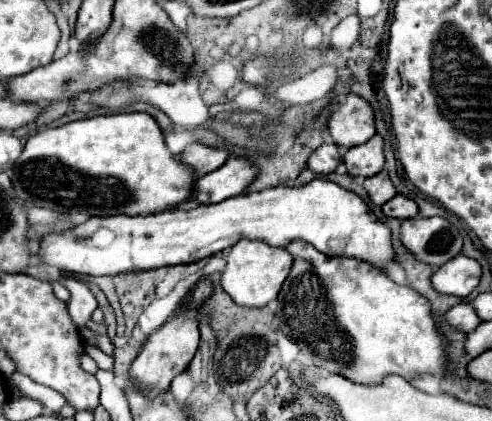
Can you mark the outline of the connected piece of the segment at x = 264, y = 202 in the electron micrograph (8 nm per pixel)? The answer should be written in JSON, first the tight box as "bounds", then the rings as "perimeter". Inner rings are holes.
{"bounds":[38,157,396,275],"perimeter":[[[230,157],[214,173],[200,177],[194,183],[190,199],[182,203],[184,207],[200,207],[168,209],[154,215],[134,217],[90,217],[78,227],[46,233],[38,249],[40,263],[76,275],[118,275],[126,271],[150,271],[166,265],[192,263],[228,249],[240,239],[262,239],[276,247],[286,247],[292,241],[306,241],[324,255],[354,257],[382,271],[388,263],[396,261],[390,227],[382,223],[356,193],[342,189],[332,181],[314,179],[302,187],[272,187],[260,193],[240,195],[254,177],[256,167],[250,161]]]}

